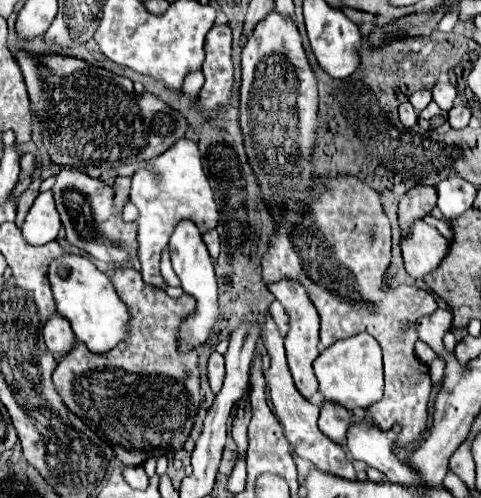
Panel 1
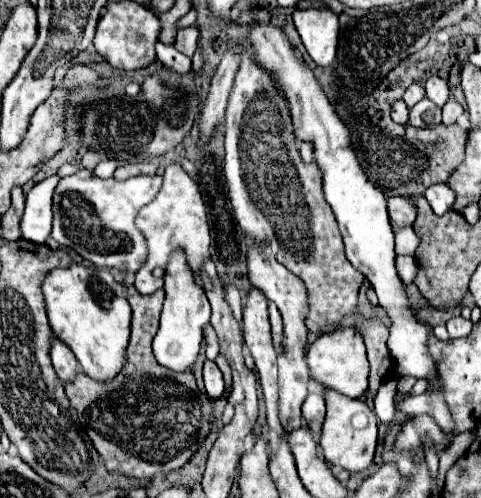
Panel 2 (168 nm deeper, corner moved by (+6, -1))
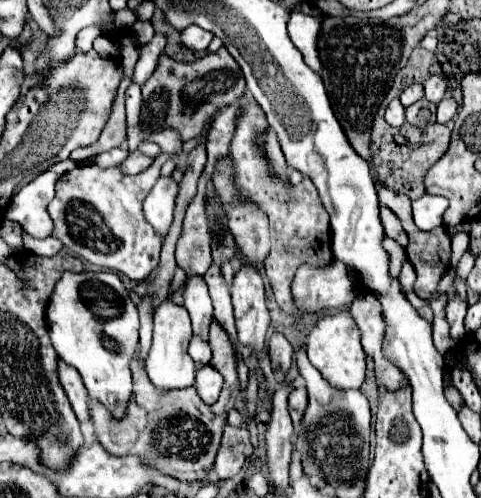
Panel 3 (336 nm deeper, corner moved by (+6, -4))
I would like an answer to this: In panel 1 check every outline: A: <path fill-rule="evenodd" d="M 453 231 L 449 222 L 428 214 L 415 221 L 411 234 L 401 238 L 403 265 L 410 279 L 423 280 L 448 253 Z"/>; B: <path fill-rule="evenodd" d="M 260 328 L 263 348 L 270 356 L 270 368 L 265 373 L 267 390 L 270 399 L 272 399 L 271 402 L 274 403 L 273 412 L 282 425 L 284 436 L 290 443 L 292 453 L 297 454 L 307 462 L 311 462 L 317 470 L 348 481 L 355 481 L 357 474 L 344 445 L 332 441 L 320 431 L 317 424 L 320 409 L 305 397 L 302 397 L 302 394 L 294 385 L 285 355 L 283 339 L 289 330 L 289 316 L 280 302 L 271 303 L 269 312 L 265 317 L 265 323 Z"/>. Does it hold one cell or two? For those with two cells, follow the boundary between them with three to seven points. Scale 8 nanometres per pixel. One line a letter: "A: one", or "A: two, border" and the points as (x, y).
A: two, border (422, 219), (436, 229), (450, 240)
B: two, border (269, 313), (276, 326), (282, 338)

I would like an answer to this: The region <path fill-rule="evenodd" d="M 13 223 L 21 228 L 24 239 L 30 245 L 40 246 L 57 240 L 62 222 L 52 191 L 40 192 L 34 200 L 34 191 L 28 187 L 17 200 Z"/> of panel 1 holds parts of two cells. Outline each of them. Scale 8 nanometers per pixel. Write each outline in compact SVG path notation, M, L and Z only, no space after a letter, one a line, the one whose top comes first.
M28 187L28 189L26 189L26 193L22 193L20 198L17 200L16 217L13 221L14 224L17 224L19 227L23 225L26 214L28 214L28 211L30 210L30 207L32 207L34 201L34 191Z
M50 190L39 193L20 228L27 243L40 246L57 240L61 227L62 222Z

